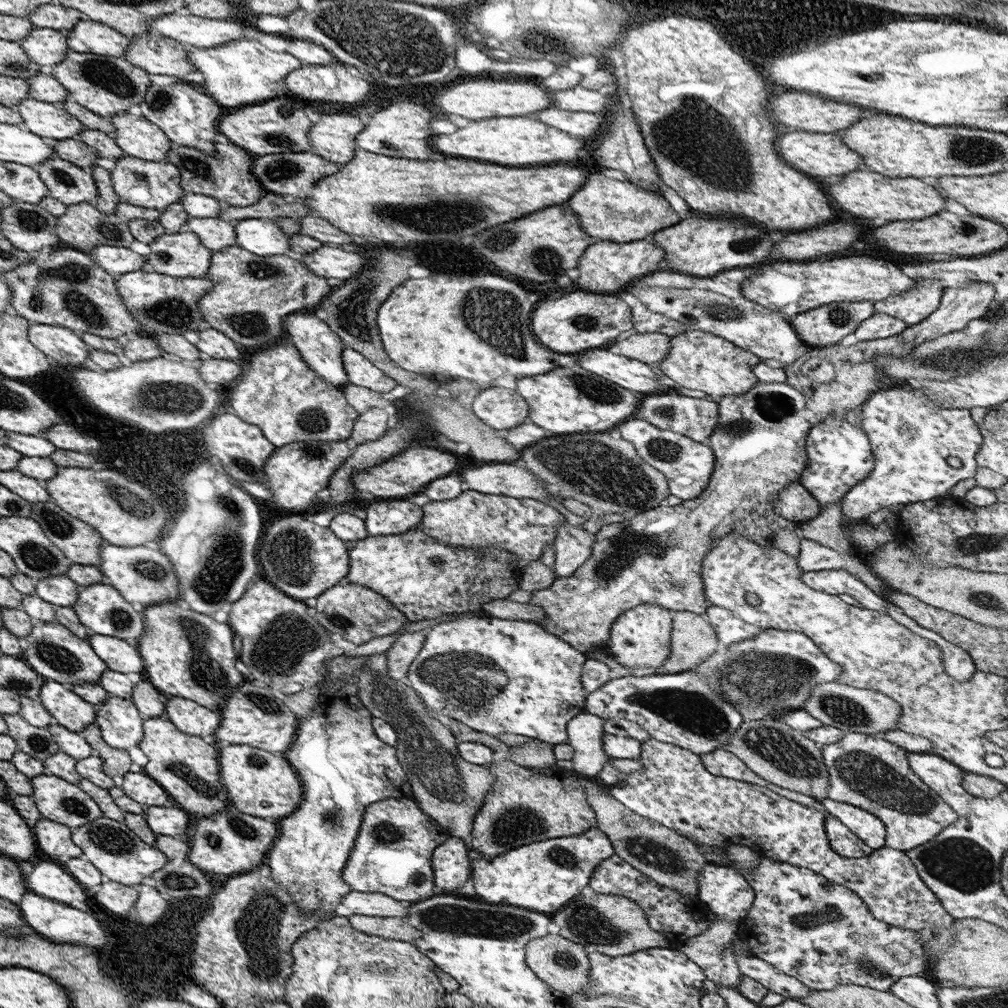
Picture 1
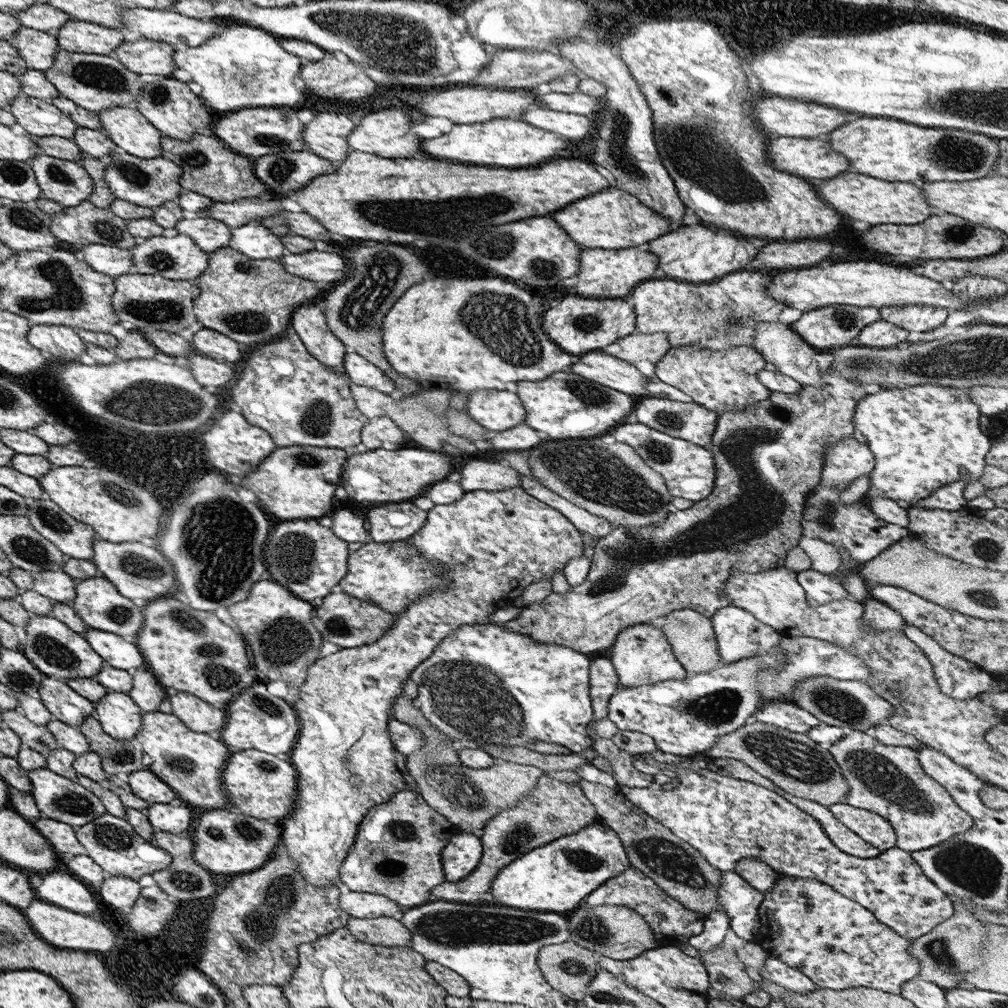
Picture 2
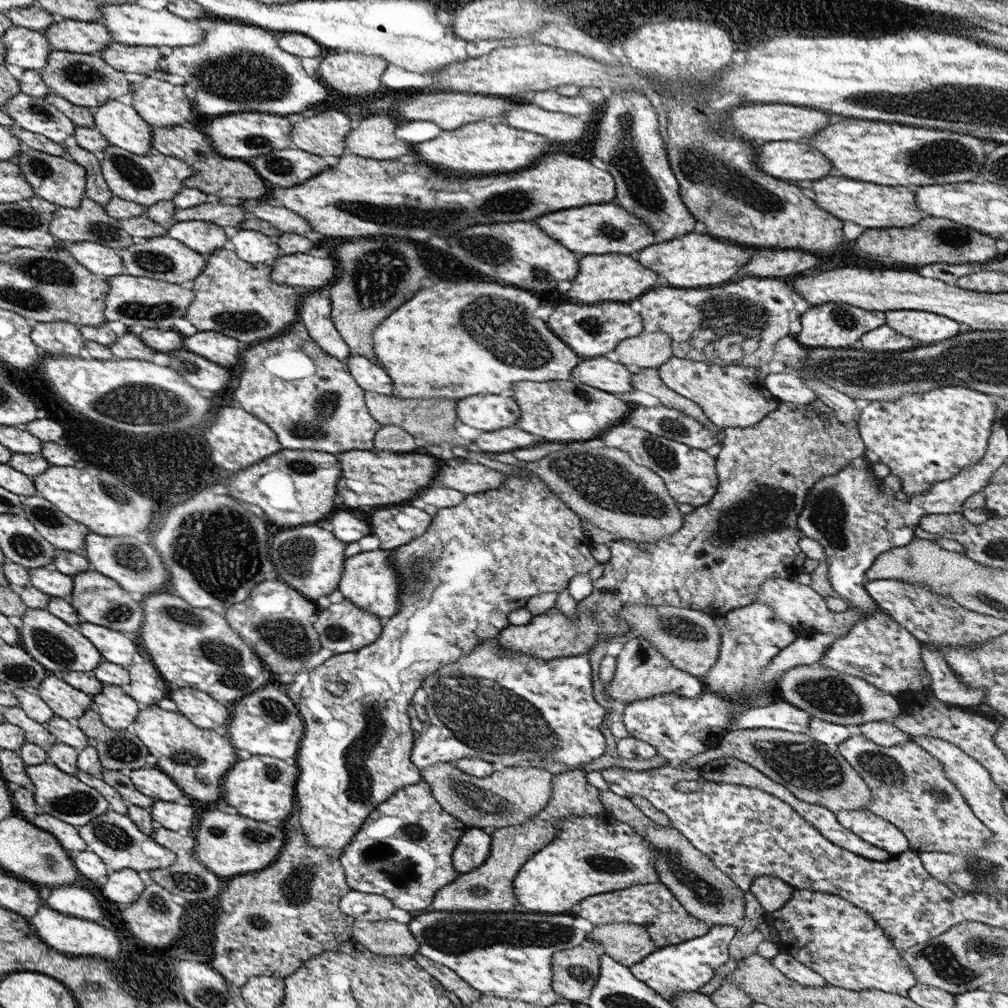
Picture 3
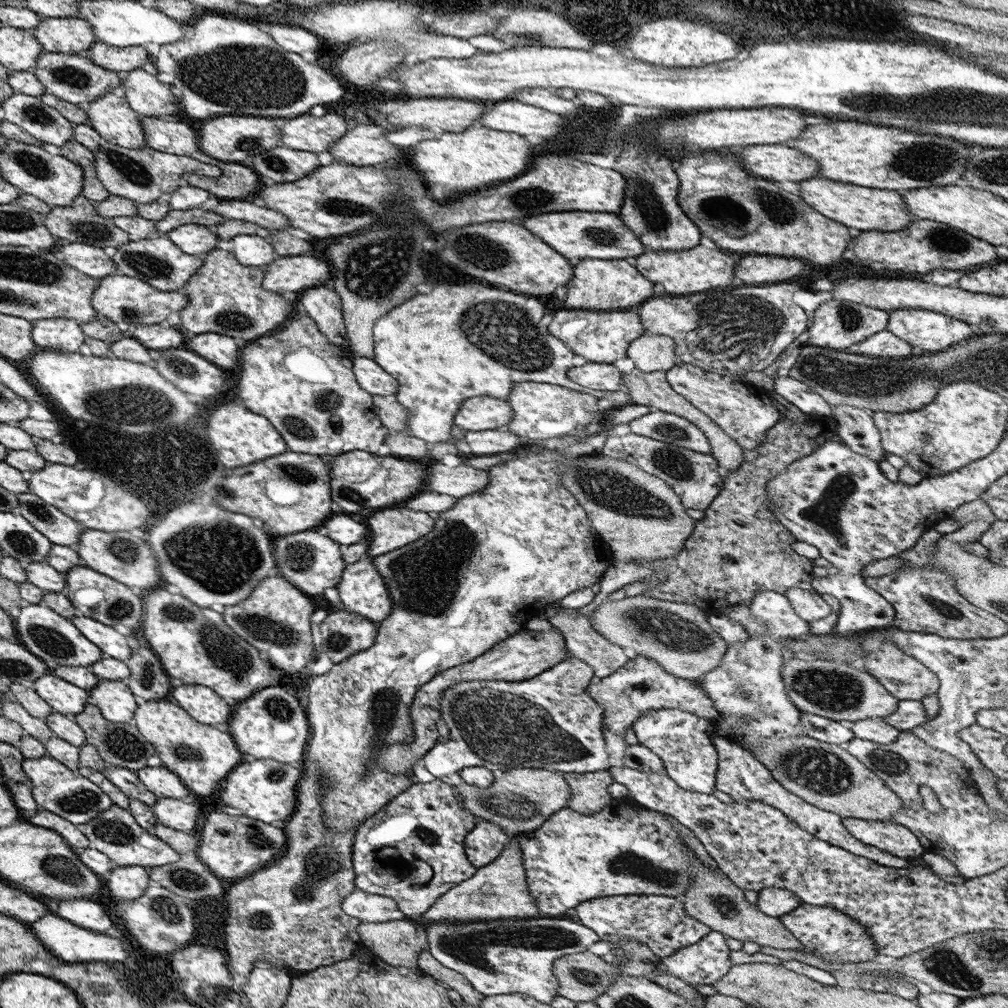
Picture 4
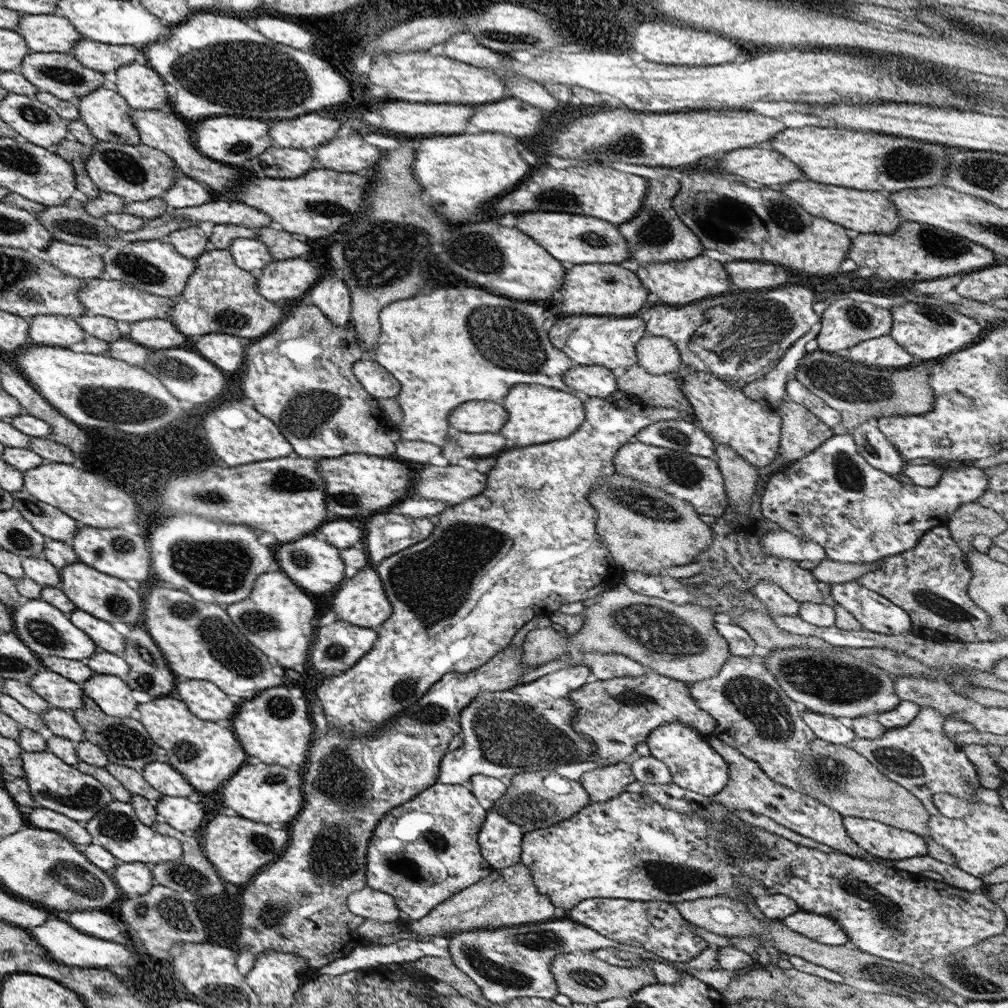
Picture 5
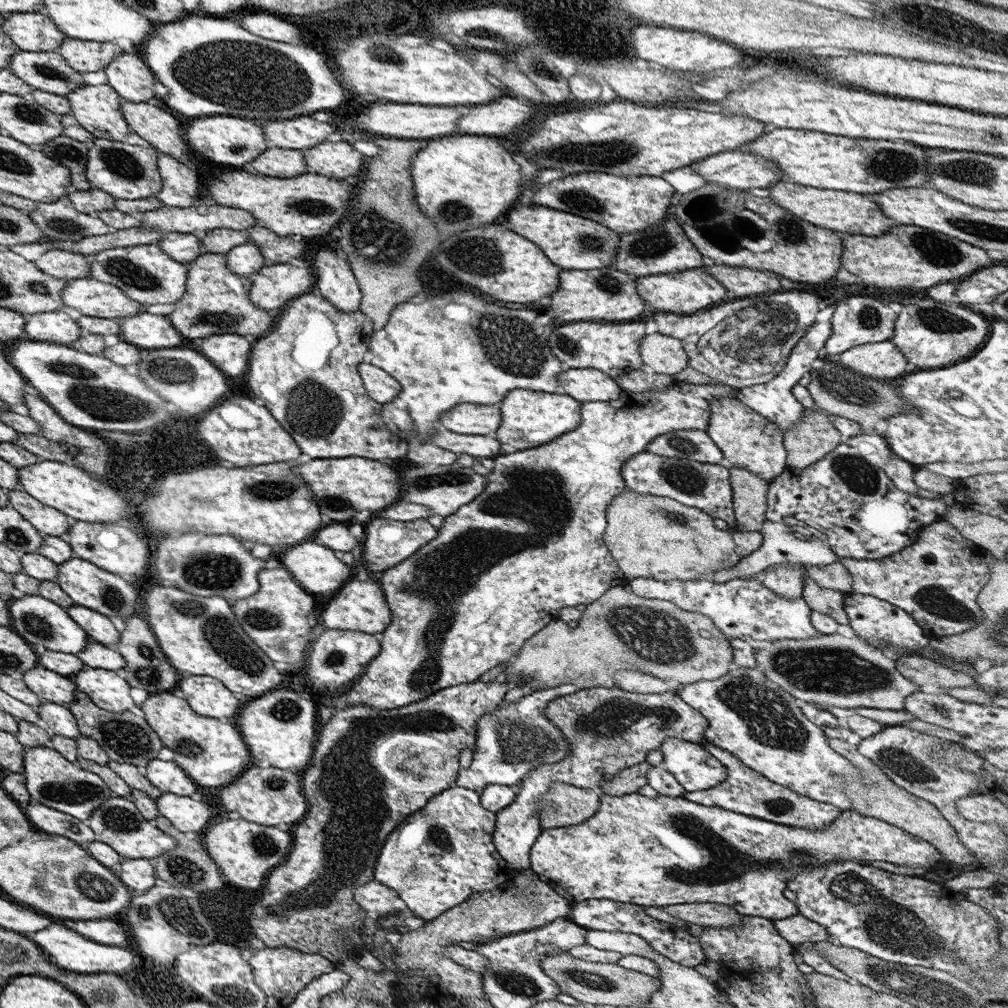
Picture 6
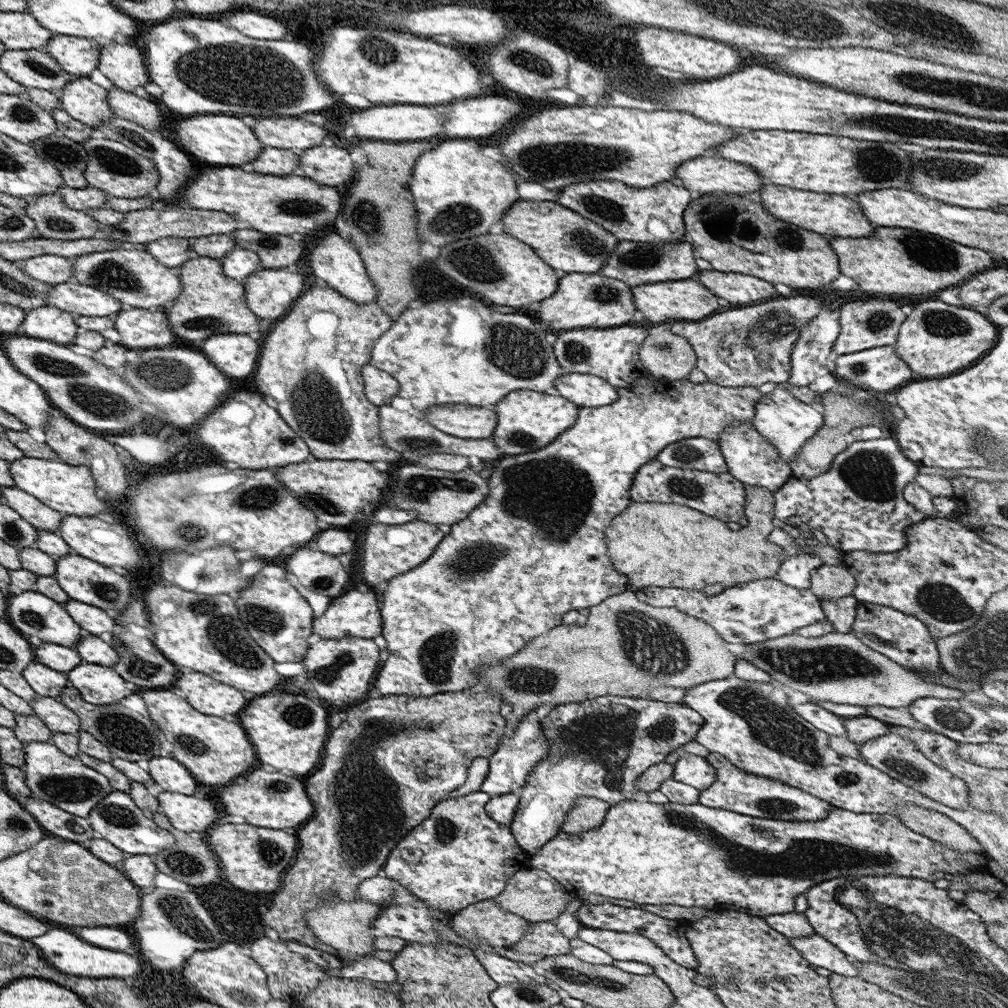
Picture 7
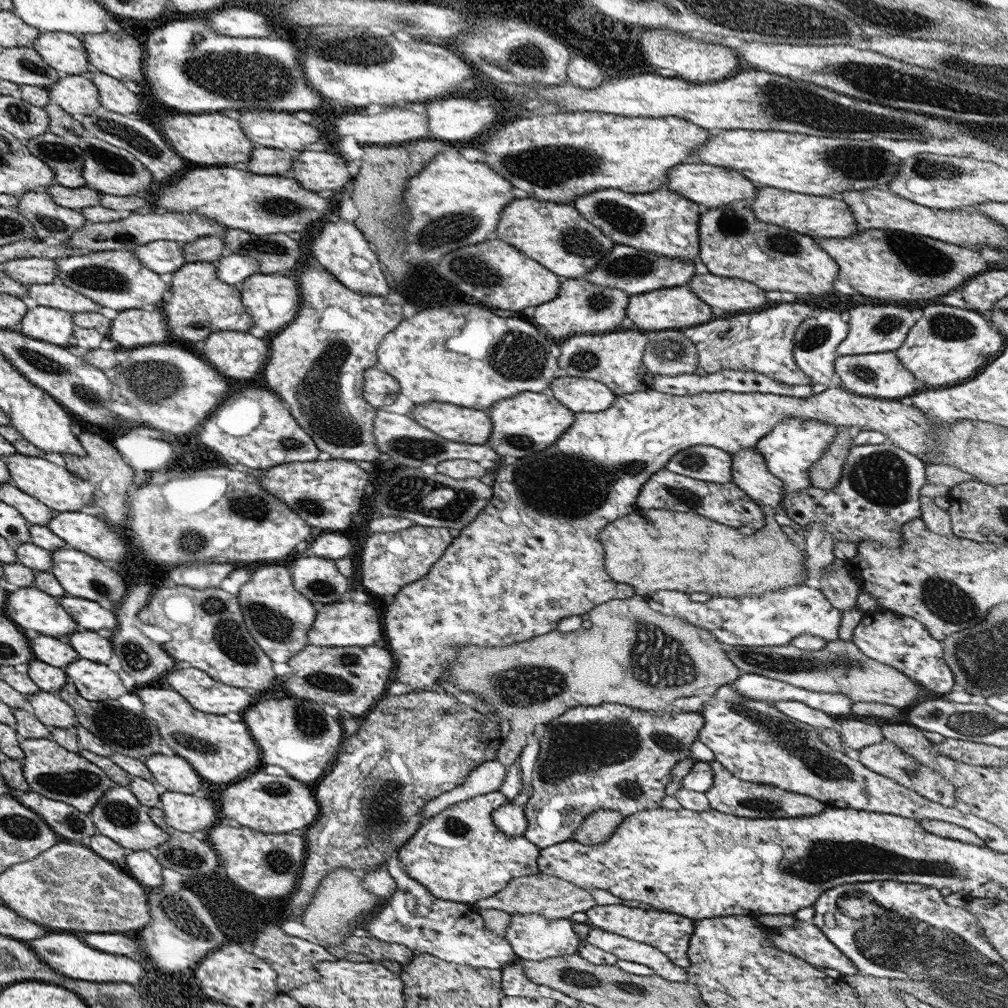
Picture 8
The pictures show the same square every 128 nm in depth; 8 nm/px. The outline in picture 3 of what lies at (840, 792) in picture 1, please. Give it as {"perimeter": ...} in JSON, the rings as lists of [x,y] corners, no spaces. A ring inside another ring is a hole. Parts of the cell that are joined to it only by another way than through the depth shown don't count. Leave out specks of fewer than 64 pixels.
{"perimeter":[[[851,736],[836,745],[837,752],[851,765],[851,768],[870,788],[871,799],[864,809],[887,820],[906,836],[911,851],[950,852],[969,855],[971,851],[982,849],[992,832],[971,812],[955,785],[944,775],[941,763],[927,754],[912,739],[903,744],[882,747],[873,744],[864,736]]]}

